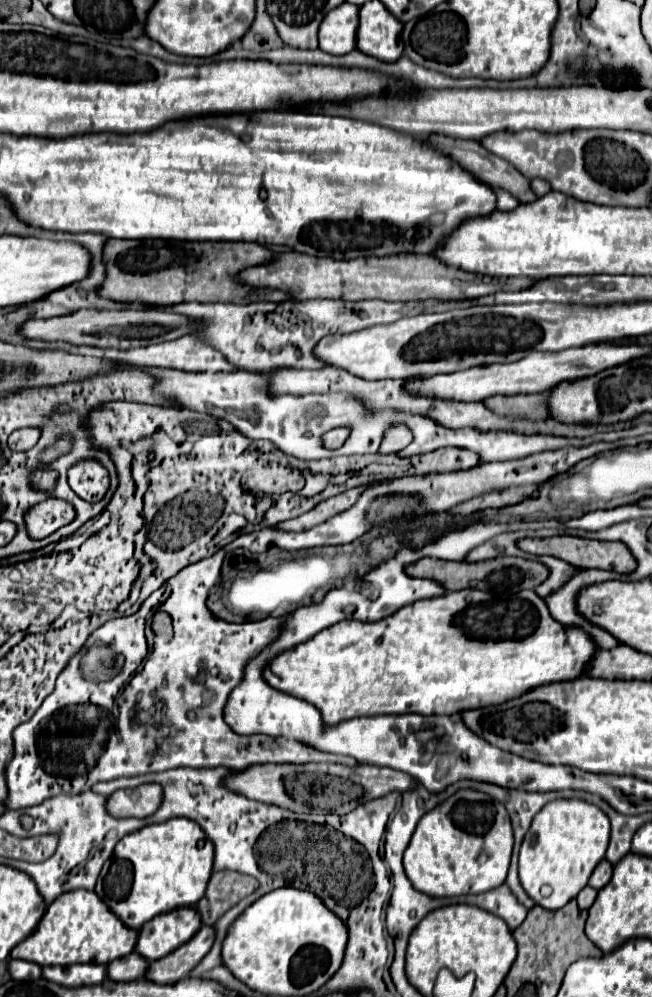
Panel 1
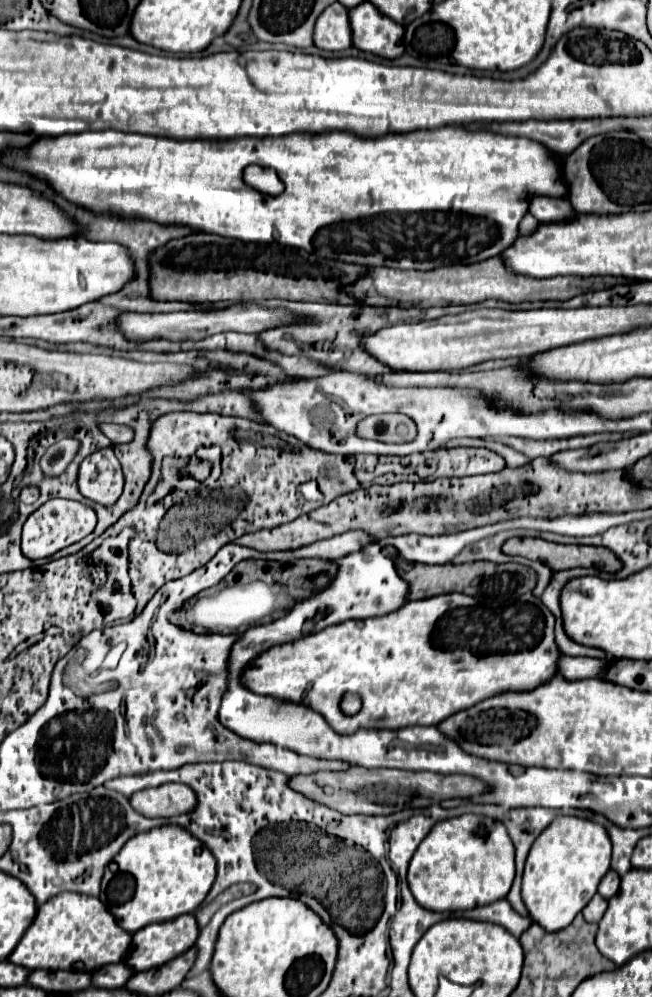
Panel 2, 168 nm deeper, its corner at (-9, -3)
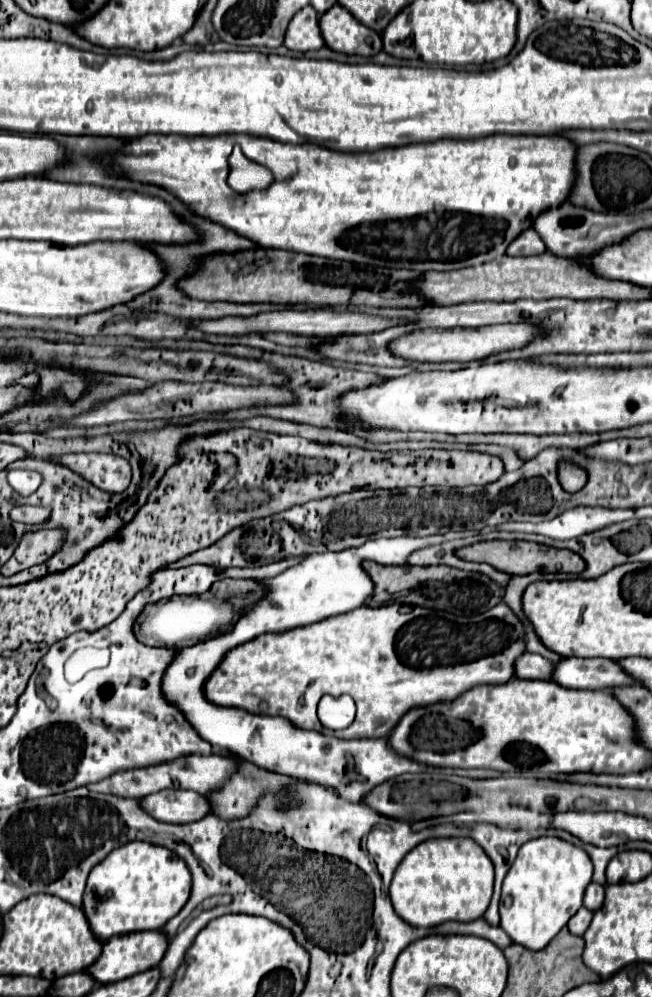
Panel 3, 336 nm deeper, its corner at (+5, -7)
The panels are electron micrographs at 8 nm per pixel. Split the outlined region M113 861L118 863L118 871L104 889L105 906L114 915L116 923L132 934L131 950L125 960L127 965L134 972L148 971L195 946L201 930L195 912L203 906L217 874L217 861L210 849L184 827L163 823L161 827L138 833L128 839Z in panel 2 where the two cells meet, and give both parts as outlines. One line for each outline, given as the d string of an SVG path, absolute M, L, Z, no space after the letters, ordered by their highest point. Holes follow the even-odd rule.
M163 823L161 827L134 835L113 861L118 863L118 871L104 889L105 906L114 915L116 923L130 934L150 924L171 921L187 913L195 914L203 906L217 874L217 861L210 849L200 839L194 838L190 831L175 824Z
M192 913L180 915L171 921L150 924L132 934L132 946L125 962L134 969L134 972L160 967L195 946L200 930L196 916Z

